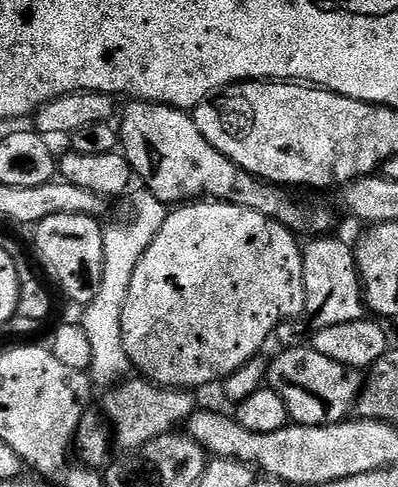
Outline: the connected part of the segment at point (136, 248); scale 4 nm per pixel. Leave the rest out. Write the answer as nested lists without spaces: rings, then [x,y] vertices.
[[[142,187],[130,201],[130,218],[127,221],[114,221],[102,230],[104,279],[100,279],[100,291],[96,291],[96,299],[92,299],[92,303],[81,310],[80,318],[84,335],[88,335],[88,344],[92,347],[92,363],[88,372],[91,382],[99,390],[109,391],[131,376],[132,366],[124,347],[122,330],[124,299],[128,299],[128,287],[132,287],[132,275],[136,275],[136,267],[140,259],[144,259],[144,251],[152,247],[156,235],[160,235],[160,227],[164,227],[167,212],[167,205]]]

